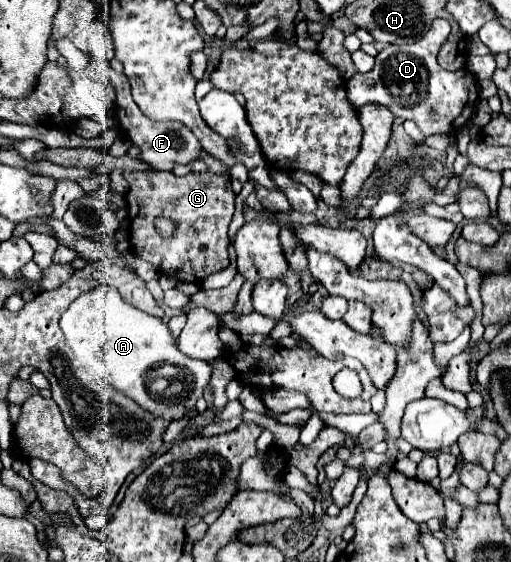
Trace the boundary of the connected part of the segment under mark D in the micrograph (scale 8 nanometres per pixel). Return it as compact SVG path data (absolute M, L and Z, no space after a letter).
M434 19L432 29L412 45L388 45L376 55L376 65L370 73L360 73L346 83L346 95L354 109L366 103L388 107L396 117L412 119L424 135L456 133L458 123L468 123L472 107L478 101L478 87L468 69L446 71L438 65L442 35L450 35L446 19Z

